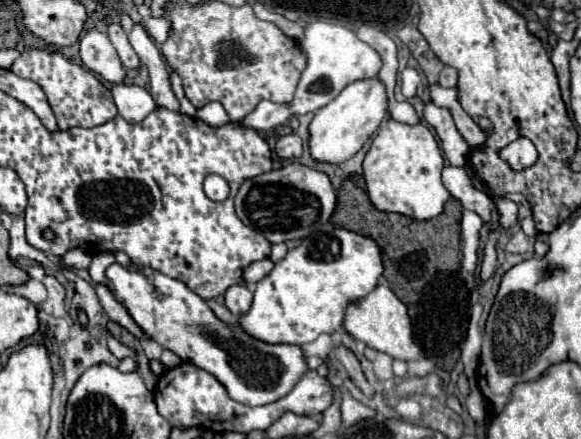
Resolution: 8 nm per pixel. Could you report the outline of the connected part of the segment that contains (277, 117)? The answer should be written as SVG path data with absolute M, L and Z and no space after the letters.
M310 22L304 28L304 38L300 40L300 48L306 54L306 68L300 76L298 90L290 104L276 104L274 102L260 102L252 114L244 118L244 126L256 130L273 130L276 126L284 124L288 118L314 112L334 100L344 86L352 80L372 78L380 70L380 56L368 44L358 40L355 28L344 28L340 24L330 22Z

